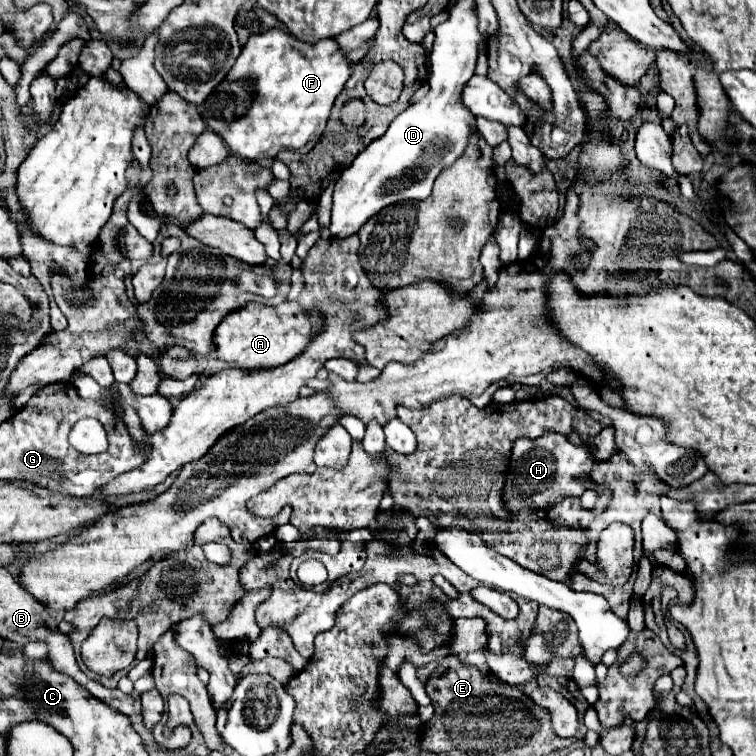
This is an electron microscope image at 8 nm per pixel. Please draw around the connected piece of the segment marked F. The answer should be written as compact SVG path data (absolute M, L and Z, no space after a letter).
M267 30L263 34L253 34L243 46L235 66L233 76L229 74L223 84L205 100L203 122L207 130L219 134L225 144L241 158L261 162L265 158L275 158L281 150L311 150L321 138L331 106L343 84L349 78L349 62L359 62L369 50L363 44L359 50L343 54L335 40L319 40L317 44L307 44L295 40L285 30Z

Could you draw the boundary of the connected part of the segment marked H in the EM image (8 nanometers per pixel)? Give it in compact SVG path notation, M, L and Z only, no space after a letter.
M547 432L537 440L521 438L513 446L513 454L509 460L507 480L503 498L511 512L519 512L523 508L545 508L555 504L567 496L581 496L589 482L589 472L595 464L595 458L587 444L575 446L567 440L567 436L559 432Z

